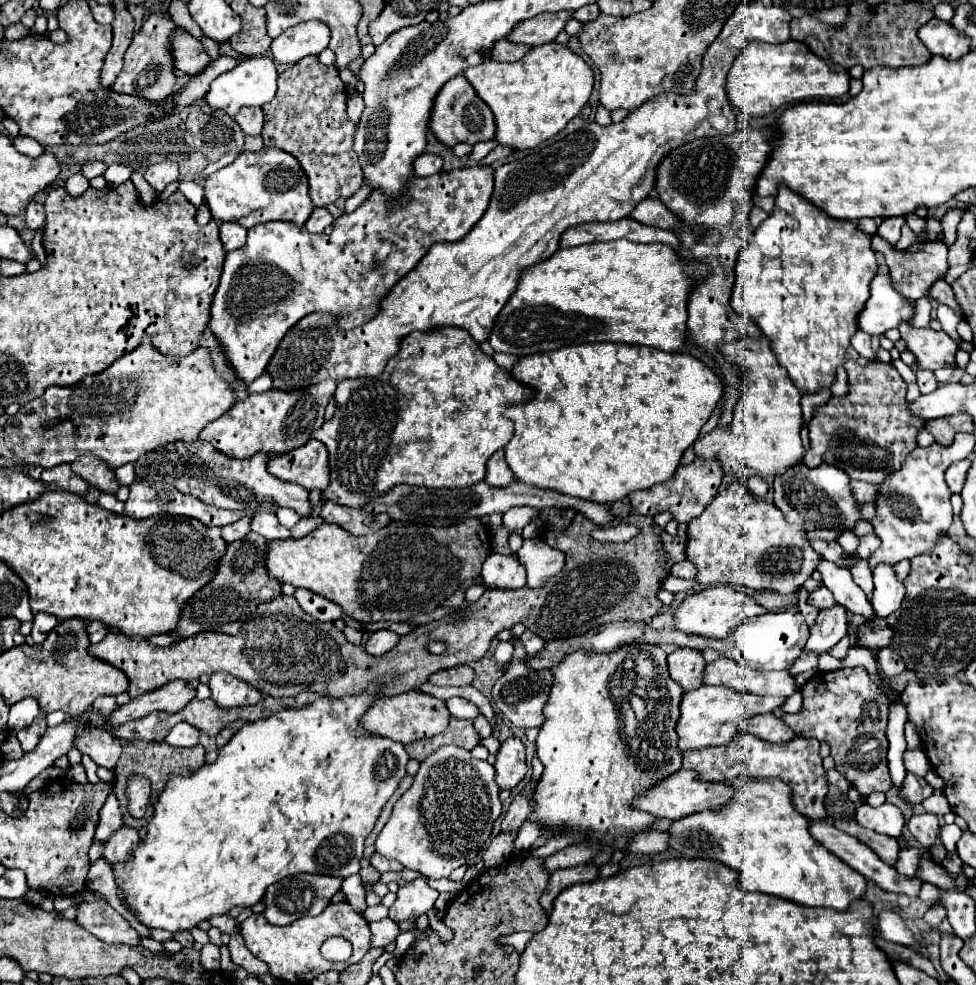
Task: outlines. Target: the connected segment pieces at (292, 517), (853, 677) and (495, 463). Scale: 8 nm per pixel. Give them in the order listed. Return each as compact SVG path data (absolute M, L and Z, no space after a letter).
M281 508L276 515L280 523L288 529L291 529L302 519L300 515L290 508Z
M864 667L838 669L818 673L802 689L804 707L796 715L784 715L782 721L800 737L814 737L832 747L836 769L848 775L848 781L862 793L888 791L892 787L886 763L888 739L884 735L888 723L888 699L882 689L870 679Z
M504 449L496 451L490 459L488 459L488 475L486 475L486 483L492 487L506 487L514 481L512 469L508 467L506 459L504 459Z

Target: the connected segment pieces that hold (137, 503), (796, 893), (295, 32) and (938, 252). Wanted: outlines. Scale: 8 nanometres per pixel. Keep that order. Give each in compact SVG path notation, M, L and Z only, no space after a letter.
M134 481L130 485L130 491L132 491L132 497L128 497L126 501L126 515L132 517L132 519L146 519L150 515L160 515L160 513L176 513L176 515L186 515L186 517L194 517L198 521L202 521L206 527L224 527L224 525L230 525L234 521L240 519L240 515L246 515L240 513L240 511L228 511L228 509L218 509L218 507L212 507L208 503L202 503L200 499L192 497L192 495L182 495L180 491L176 491L174 487L166 487L166 485L160 485L160 483L148 483L148 481Z
M740 775L740 779L732 781L732 787L736 793L728 805L672 821L668 847L688 859L712 859L736 869L740 873L740 887L746 891L776 895L804 907L832 907L844 911L856 897L864 895L866 879L810 835L810 823L794 809L792 789L786 783L778 779L744 779L744 775Z
M304 21L288 27L282 35L272 39L270 51L278 63L294 65L304 55L318 55L328 47L330 29L320 21Z
M874 235L872 237L872 249L886 257L888 275L890 275L892 283L896 283L896 289L900 291L900 295L904 295L906 299L912 299L912 303L916 303L934 285L934 281L944 279L948 269L950 269L950 265L948 265L948 247L944 245L944 241L916 243L906 251L894 251L894 247L884 243L884 239Z

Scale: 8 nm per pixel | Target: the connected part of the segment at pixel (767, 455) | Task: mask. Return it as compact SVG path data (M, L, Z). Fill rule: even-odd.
M760 335L756 339L734 339L732 343L720 347L720 355L742 369L744 387L732 421L732 437L734 449L738 449L738 457L746 467L754 469L756 475L762 475L766 479L786 473L788 467L798 465L804 455L800 439L802 413L798 387L792 383L792 379L788 379L784 367L778 365L778 359L766 335Z

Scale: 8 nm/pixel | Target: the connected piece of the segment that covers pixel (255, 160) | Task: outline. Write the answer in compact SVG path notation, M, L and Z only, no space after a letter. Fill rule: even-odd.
M280 149L244 151L234 163L208 175L204 181L204 203L208 205L212 219L220 223L234 221L246 229L268 221L304 225L314 209L308 195L308 179L304 177L300 163Z

